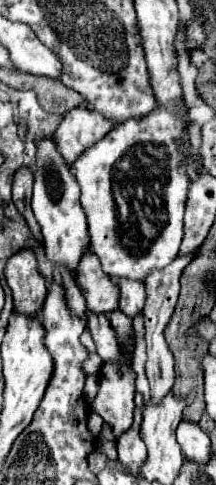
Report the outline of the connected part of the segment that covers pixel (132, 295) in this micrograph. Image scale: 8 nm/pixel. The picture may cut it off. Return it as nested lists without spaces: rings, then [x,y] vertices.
[[[116,281],[120,287],[120,309],[134,317],[144,307],[144,283],[140,281]]]

